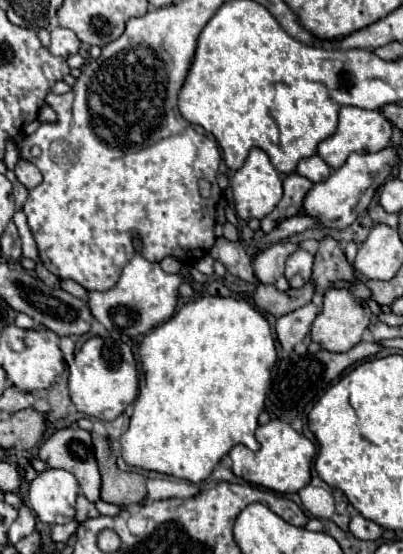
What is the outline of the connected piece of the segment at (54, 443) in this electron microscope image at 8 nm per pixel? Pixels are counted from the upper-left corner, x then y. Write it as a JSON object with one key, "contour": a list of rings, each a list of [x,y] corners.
{"contour":[[[74,427],[58,429],[44,439],[38,457],[46,461],[48,467],[58,467],[74,473],[82,495],[86,495],[92,503],[100,499],[100,473],[94,459],[90,431]]]}

